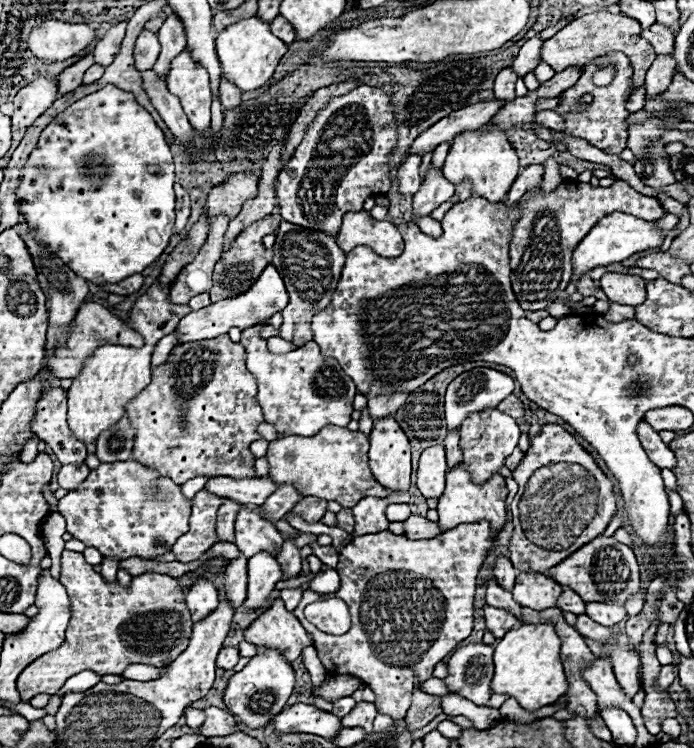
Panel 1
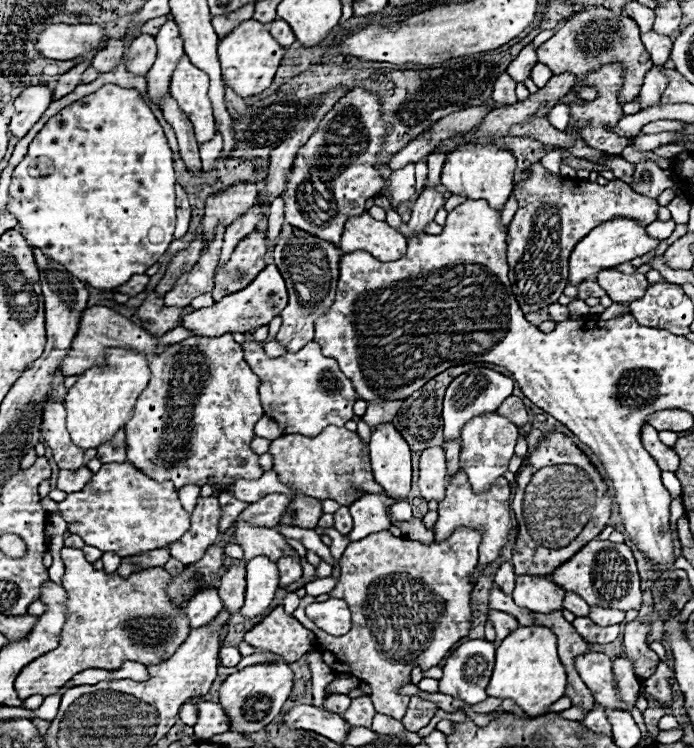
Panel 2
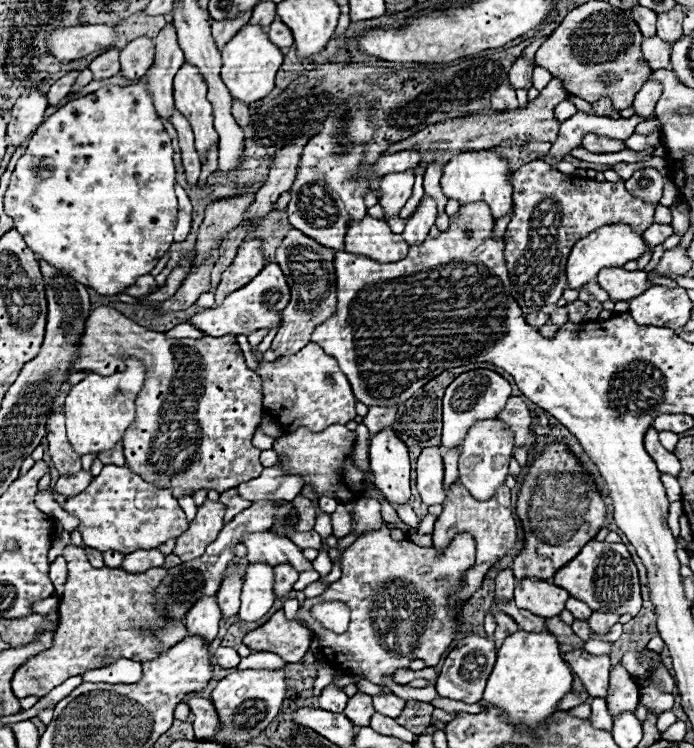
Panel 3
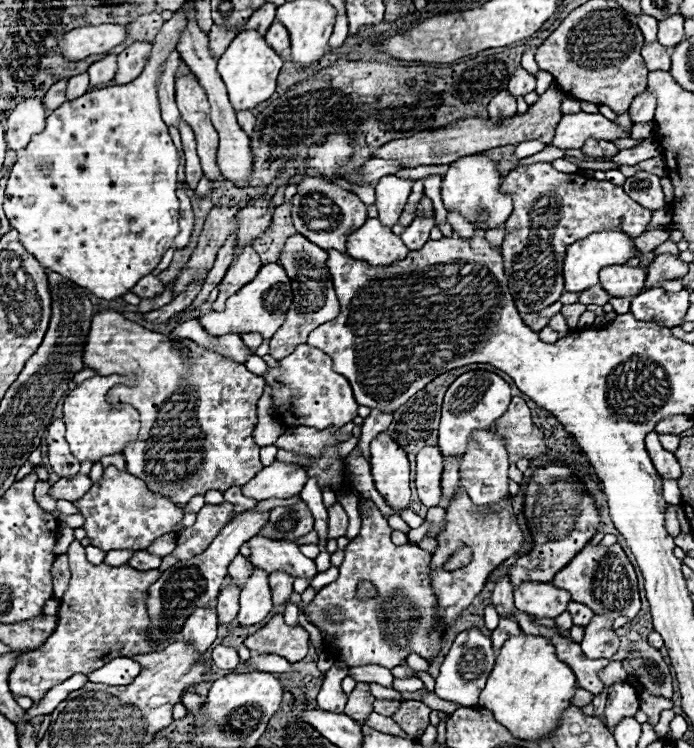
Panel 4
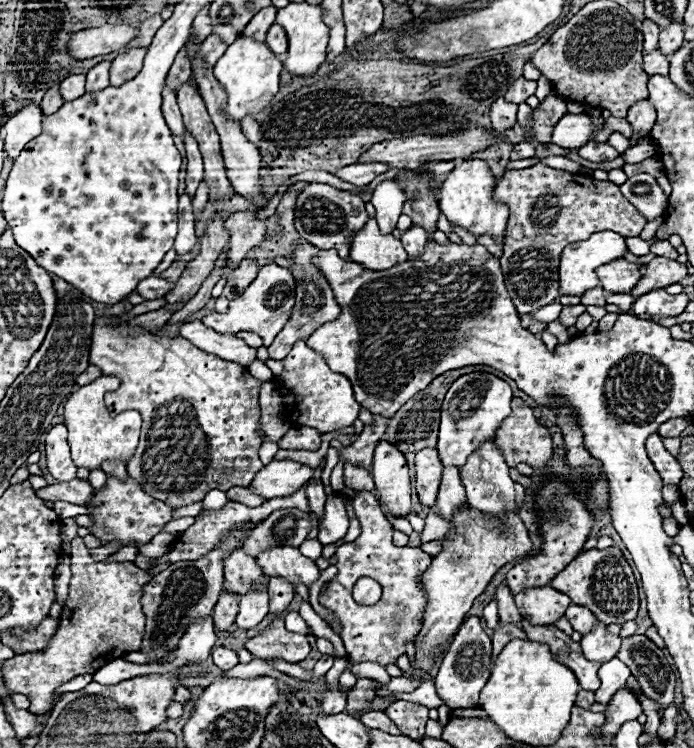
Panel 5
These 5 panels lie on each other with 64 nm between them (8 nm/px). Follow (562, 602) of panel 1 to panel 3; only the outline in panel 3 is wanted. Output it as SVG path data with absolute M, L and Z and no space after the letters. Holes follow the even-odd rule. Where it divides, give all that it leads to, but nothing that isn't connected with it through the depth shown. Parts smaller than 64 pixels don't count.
M572 596L566 600L566 608L574 614L576 620L588 620L588 614L592 614L592 610L584 602L580 602L580 600L572 598Z

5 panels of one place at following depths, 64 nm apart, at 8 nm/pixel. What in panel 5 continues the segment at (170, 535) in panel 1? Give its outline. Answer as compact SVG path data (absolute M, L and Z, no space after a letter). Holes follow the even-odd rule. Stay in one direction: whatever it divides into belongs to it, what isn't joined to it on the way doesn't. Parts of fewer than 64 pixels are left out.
M108 476L106 484L100 490L94 490L88 504L88 516L92 518L90 534L96 536L102 546L110 542L118 542L120 546L142 546L148 544L156 534L162 532L162 528L172 520L174 508L152 498L142 490L142 486L134 478L112 478Z

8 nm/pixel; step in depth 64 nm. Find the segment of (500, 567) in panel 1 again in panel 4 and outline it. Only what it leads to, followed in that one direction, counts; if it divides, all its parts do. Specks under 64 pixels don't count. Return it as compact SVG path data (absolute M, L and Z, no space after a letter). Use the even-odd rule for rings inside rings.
M502 576L502 578L498 578L498 582L496 582L496 588L494 588L494 594L492 594L492 604L494 606L500 606L504 612L508 612L512 606L514 606L514 602L512 602L512 596L514 594L514 586L512 586L512 582L510 582L510 578L508 576Z

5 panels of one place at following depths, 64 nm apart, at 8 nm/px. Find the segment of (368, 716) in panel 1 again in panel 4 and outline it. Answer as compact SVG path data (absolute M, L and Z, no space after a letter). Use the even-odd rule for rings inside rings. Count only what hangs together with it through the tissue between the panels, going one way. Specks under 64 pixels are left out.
M358 682L354 692L348 696L344 714L348 714L352 720L364 724L364 720L372 712L372 702L374 702L374 696L368 692L368 684L366 682Z

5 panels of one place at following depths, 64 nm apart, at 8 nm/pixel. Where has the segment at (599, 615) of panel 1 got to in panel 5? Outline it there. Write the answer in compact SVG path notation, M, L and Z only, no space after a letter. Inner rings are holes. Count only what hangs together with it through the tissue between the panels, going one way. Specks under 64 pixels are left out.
M596 620L596 626L580 640L584 656L594 662L608 662L612 656L616 656L620 650L620 642L622 638L610 634L606 630L606 624L600 620Z

